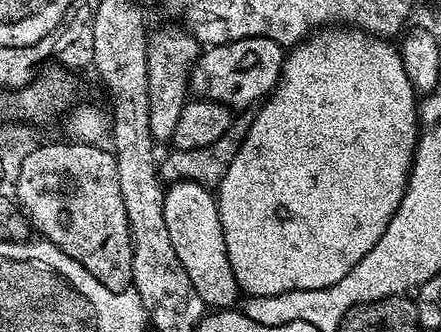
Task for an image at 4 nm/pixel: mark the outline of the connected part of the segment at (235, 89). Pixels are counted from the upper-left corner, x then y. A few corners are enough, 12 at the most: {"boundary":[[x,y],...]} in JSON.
{"boundary":[[246,37],[203,49],[199,99],[248,108],[269,95],[283,45]]}

